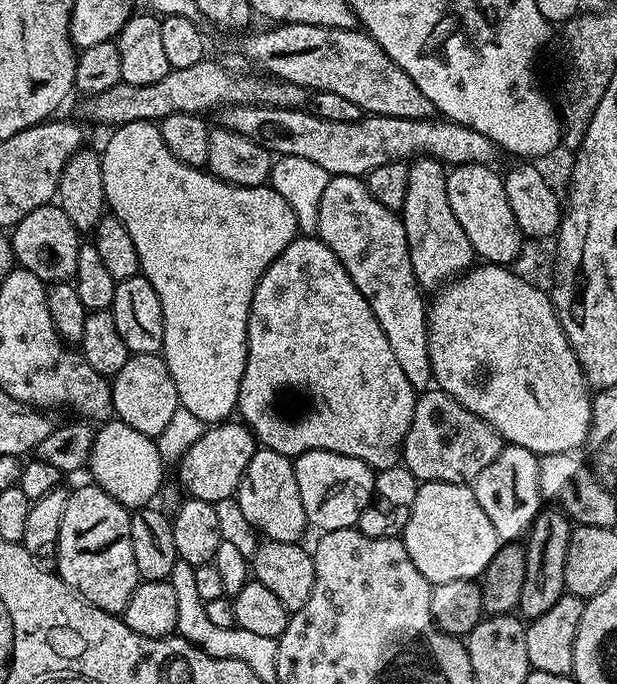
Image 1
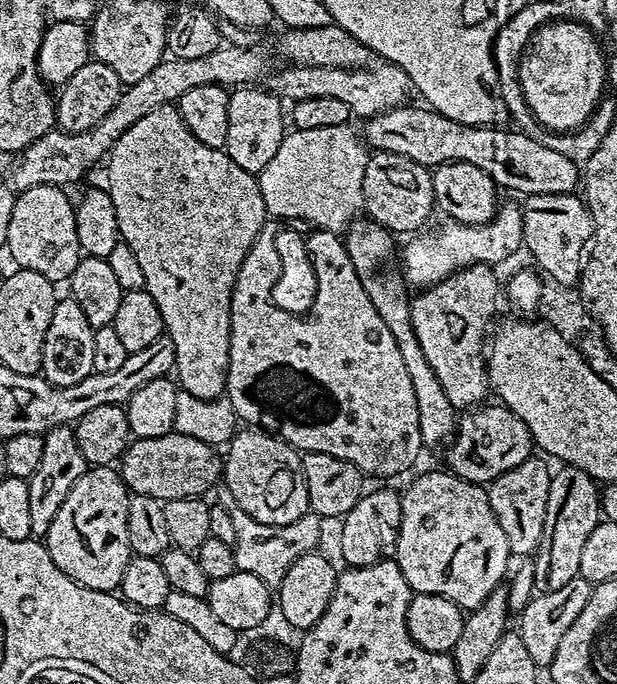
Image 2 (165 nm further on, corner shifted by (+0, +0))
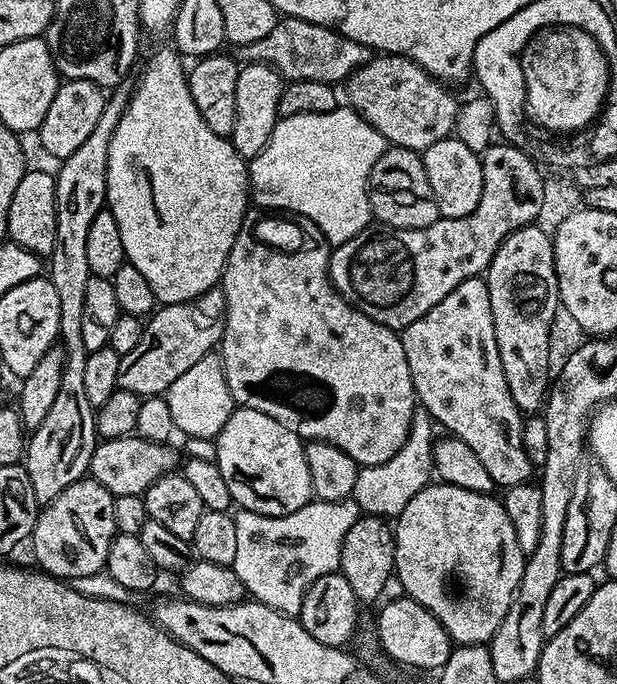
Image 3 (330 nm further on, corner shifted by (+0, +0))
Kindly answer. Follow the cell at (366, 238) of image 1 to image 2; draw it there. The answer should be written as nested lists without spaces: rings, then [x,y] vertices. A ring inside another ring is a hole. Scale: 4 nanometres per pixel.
[[[357,218],[348,225],[342,239],[350,254],[350,262],[354,262],[354,270],[358,270],[358,278],[362,282],[366,294],[370,294],[370,302],[374,302],[374,310],[378,310],[378,314],[382,314],[382,322],[386,322],[390,334],[394,334],[394,342],[398,342],[398,350],[402,353],[402,362],[406,362],[406,374],[410,374],[410,386],[414,386],[414,399],[418,402],[420,443],[425,449],[436,448],[440,443],[443,445],[455,431],[458,409],[450,402],[450,398],[446,398],[446,390],[442,390],[442,382],[438,382],[438,374],[434,374],[434,370],[430,368],[430,362],[426,362],[426,354],[422,354],[422,346],[418,344],[418,334],[414,334],[412,329],[410,288],[404,279],[403,271],[397,265],[396,268],[392,265],[392,259],[395,256],[397,259],[398,256],[397,237],[371,218]]]

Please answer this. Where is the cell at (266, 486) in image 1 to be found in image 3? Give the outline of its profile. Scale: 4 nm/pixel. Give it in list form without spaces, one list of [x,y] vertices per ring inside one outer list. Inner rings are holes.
[[[233,407],[228,421],[216,436],[214,459],[232,495],[233,505],[260,516],[285,516],[313,499],[310,470],[306,466],[305,441],[274,422],[262,410]]]

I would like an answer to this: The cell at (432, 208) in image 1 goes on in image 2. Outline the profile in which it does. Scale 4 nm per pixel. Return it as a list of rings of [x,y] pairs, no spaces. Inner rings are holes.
[[[471,264],[411,297],[412,329],[414,334],[418,334],[422,354],[426,354],[426,362],[430,362],[430,368],[434,370],[434,374],[438,374],[438,382],[442,382],[442,390],[446,390],[446,398],[450,398],[450,402],[458,410],[483,405],[484,395],[489,395],[490,392],[485,352],[486,337],[493,323],[492,315],[496,312],[496,287],[498,281],[489,265]]]

